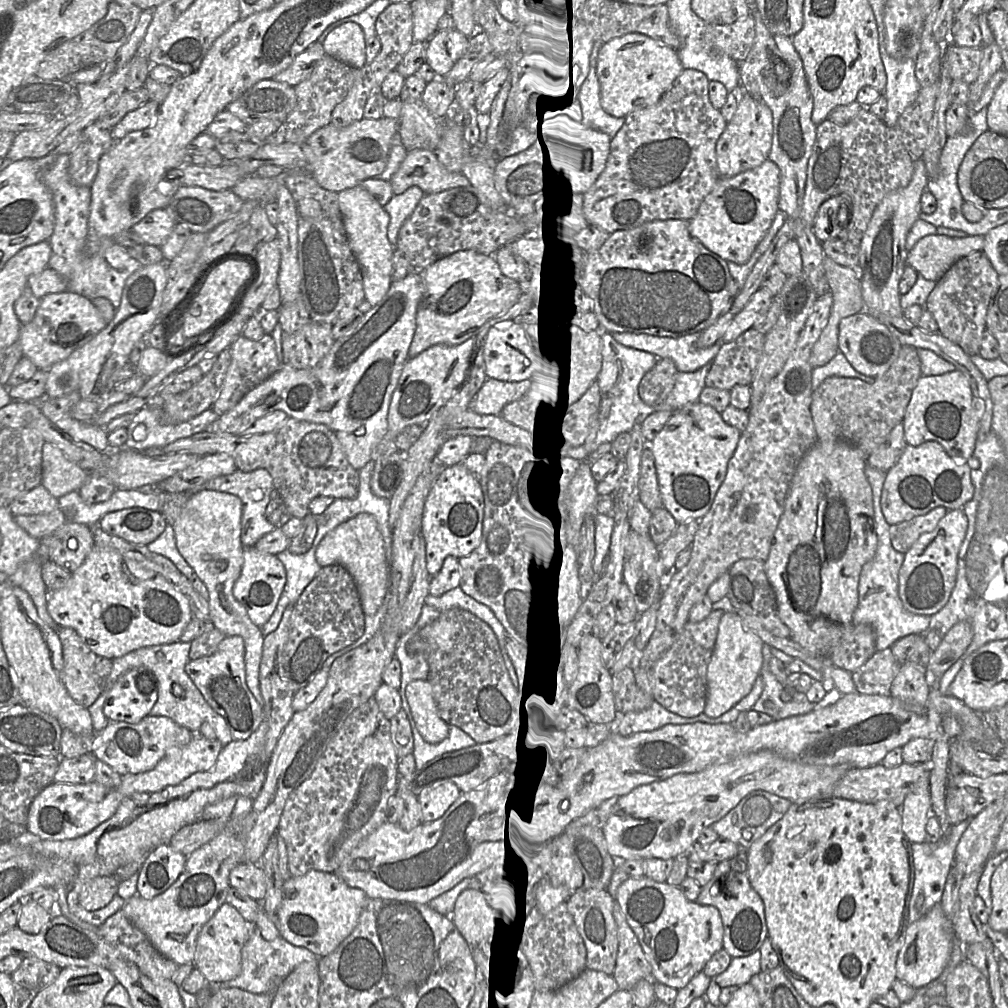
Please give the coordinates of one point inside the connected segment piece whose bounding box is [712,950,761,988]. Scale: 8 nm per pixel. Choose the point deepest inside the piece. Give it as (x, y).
(740, 970)

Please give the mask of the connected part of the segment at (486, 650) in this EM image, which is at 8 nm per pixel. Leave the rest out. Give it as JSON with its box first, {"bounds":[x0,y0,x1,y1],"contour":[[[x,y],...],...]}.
{"bounds":[407,609,521,744],"contour":[[[459,609],[442,612],[407,643],[410,656],[422,655],[428,663],[427,680],[432,686],[439,717],[468,734],[476,744],[484,744],[509,734],[521,715],[521,700],[512,682],[494,633],[474,615]]]}

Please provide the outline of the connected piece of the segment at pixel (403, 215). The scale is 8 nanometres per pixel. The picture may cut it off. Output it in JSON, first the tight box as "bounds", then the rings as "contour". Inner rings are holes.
{"bounds":[383,186,425,246],"contour":[[[412,186],[403,194],[394,195],[383,207],[390,216],[387,236],[393,246],[396,246],[398,235],[402,226],[412,215],[424,195],[425,193],[421,188],[418,186]]]}

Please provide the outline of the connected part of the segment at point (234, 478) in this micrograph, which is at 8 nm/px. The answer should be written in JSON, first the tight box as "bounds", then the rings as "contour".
{"bounds":[184,468,276,548],"contour":[[[259,468],[250,472],[236,469],[231,474],[212,478],[189,491],[184,491],[184,493],[195,494],[203,490],[226,492],[237,496],[241,500],[241,543],[244,548],[254,546],[261,537],[276,529],[276,526],[269,523],[265,516],[266,507],[274,496],[273,479],[266,469]]]}

